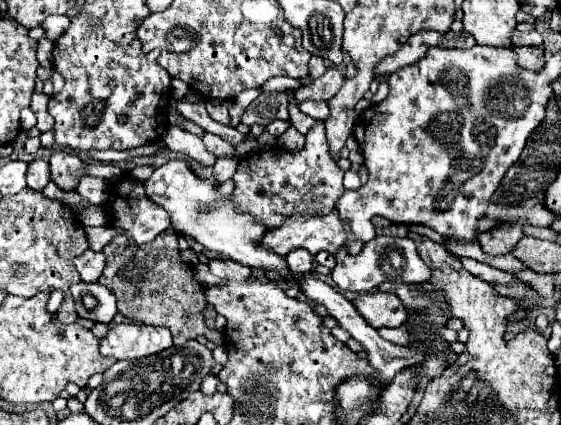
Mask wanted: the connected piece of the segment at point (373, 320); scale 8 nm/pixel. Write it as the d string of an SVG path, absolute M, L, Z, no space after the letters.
M373 291L353 299L357 311L367 319L371 327L399 327L405 317L405 307L393 293Z

